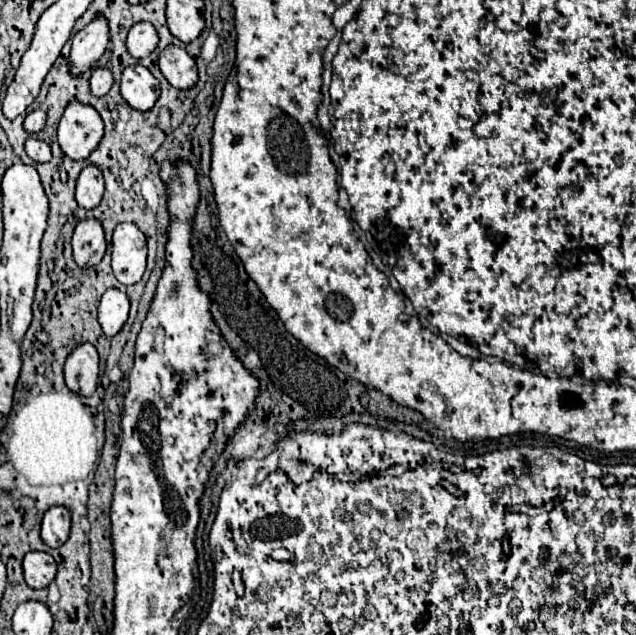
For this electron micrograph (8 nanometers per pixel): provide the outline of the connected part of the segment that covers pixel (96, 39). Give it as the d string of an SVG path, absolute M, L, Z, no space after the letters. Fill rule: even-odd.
M94 19L94 23L78 31L72 39L72 51L68 57L70 75L80 77L86 71L90 71L96 65L96 61L102 57L102 53L106 51L108 43L110 39L108 39L104 19Z

